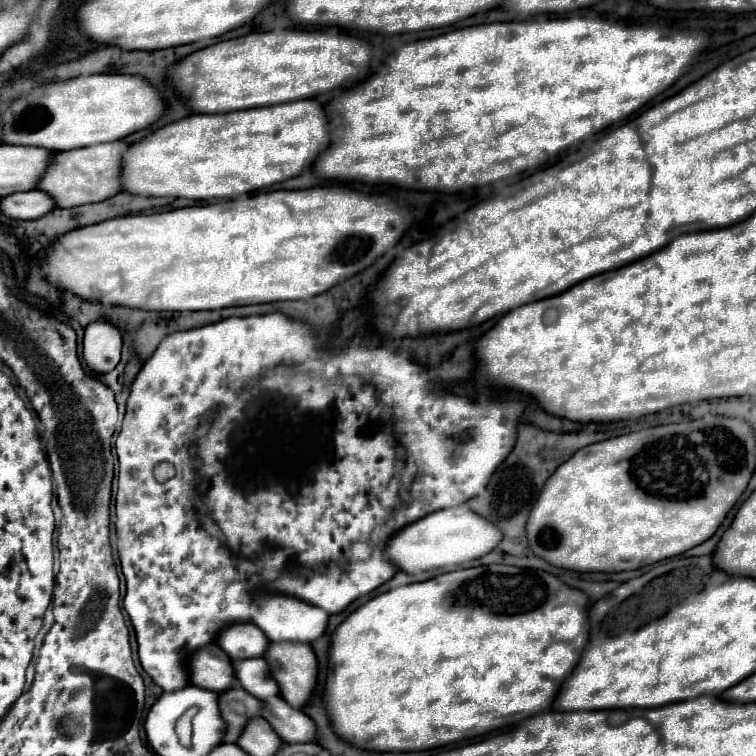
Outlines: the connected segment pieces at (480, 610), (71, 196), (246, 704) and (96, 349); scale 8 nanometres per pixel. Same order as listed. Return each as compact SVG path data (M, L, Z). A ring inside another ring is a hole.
M479 566L467 570L453 570L439 574L425 582L415 582L407 586L393 588L383 592L355 612L351 612L331 634L329 644L329 672L323 688L323 702L327 716L333 722L333 732L349 742L355 748L373 750L373 752L419 752L419 750L433 750L447 744L455 744L467 738L481 736L489 730L497 730L501 726L521 722L535 714L541 714L551 708L565 674L573 670L573 662L577 662L577 654L581 654L581 646L585 646L585 614L589 612L591 602L587 596L575 588L565 586L557 576L529 570L529 568L515 568L515 566Z
M111 142L111 144L101 144L101 146L85 146L77 150L55 152L51 156L47 170L37 182L37 188L47 192L55 200L57 208L73 208L81 204L107 200L121 190L117 176L119 176L121 156L125 148L127 144L123 142Z
M233 686L223 694L219 694L219 712L221 718L225 720L223 742L235 742L245 722L261 714L261 700L241 690L241 686Z
M91 322L85 328L83 358L97 374L111 372L121 358L123 338L121 332L109 322Z

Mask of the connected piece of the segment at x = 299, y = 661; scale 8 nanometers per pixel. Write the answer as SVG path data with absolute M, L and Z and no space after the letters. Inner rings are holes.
M269 642L263 658L275 682L279 680L281 698L293 708L303 708L317 680L317 658L313 648L305 642Z

